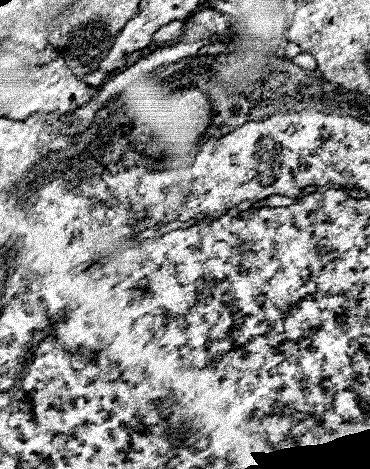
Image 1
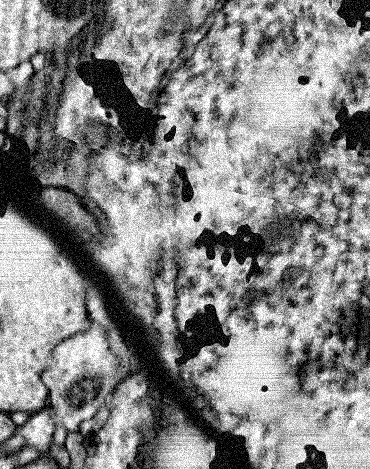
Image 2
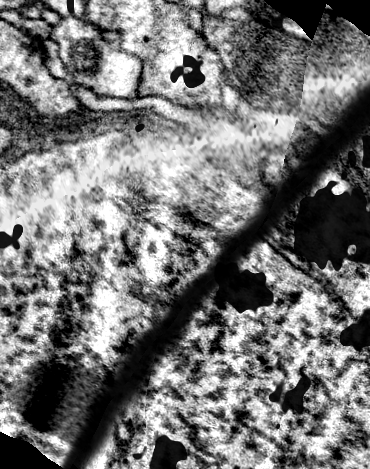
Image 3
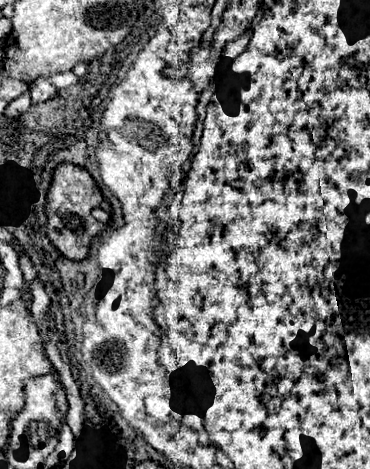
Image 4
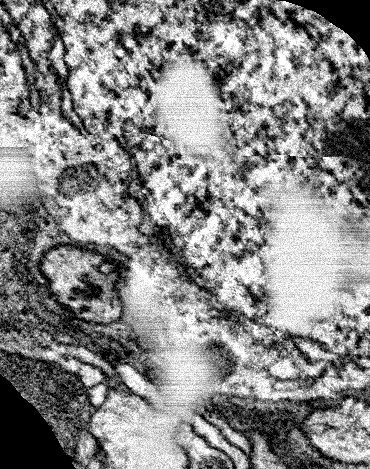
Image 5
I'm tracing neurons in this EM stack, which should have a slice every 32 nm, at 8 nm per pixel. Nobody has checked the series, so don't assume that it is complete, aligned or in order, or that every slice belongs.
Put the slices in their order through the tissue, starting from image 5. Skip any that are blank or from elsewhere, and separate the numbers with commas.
5, 4, 3, 2, 1

